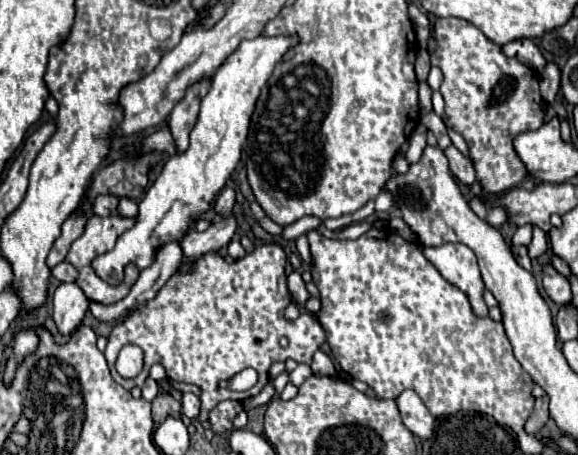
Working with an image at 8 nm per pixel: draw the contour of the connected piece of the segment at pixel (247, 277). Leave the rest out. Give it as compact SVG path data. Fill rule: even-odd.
M263 243L263 245L255 245L253 251L247 251L245 257L227 263L219 253L205 253L203 257L195 259L193 263L185 263L159 291L157 295L145 303L145 307L141 307L139 311L131 313L123 323L115 325L111 335L109 335L109 343L105 349L105 359L109 363L111 375L113 379L125 387L141 387L143 381L149 377L149 367L153 363L161 363L167 369L167 377L175 379L175 381L183 381L183 383L191 383L197 385L201 389L201 413L197 417L197 421L203 425L203 429L209 429L209 411L213 407L217 407L221 401L231 399L231 401L243 401L247 397L257 395L269 381L269 367L275 361L285 361L289 357L293 357L297 363L311 363L313 353L325 343L325 331L319 325L319 321L315 317L299 317L297 321L287 321L283 317L285 307L291 301L291 295L287 291L287 275L285 275L285 251L275 245L275 243ZM287 337L291 347L283 349L279 345L279 339ZM127 343L133 343L137 347L143 349L145 353L145 367L143 371L133 377L133 379L125 379L115 371L115 359L119 355L119 349ZM253 367L259 373L259 381L255 387L251 387L249 391L237 393L237 391L223 391L219 387L219 383L223 379L233 377L235 373Z

